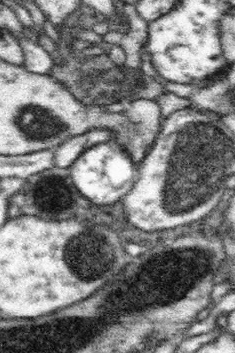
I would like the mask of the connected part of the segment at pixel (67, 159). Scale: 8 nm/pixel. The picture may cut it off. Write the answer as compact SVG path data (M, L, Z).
M92 129L82 135L74 135L54 149L54 165L69 168L81 153L99 143L110 142L110 139L113 139L113 133L109 129Z

